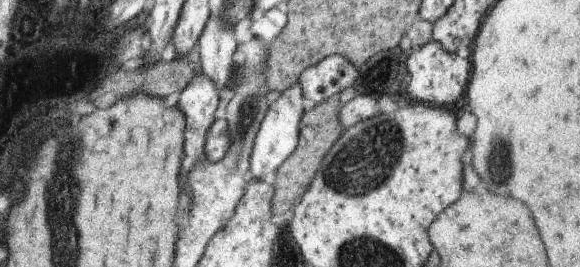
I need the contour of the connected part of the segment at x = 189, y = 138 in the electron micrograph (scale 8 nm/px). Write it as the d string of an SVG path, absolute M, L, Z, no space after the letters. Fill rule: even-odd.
M200 74L194 76L186 88L178 94L178 108L184 110L186 126L184 126L184 160L182 172L190 170L194 162L206 161L204 158L204 140L208 128L216 120L214 112L218 104L217 88Z

